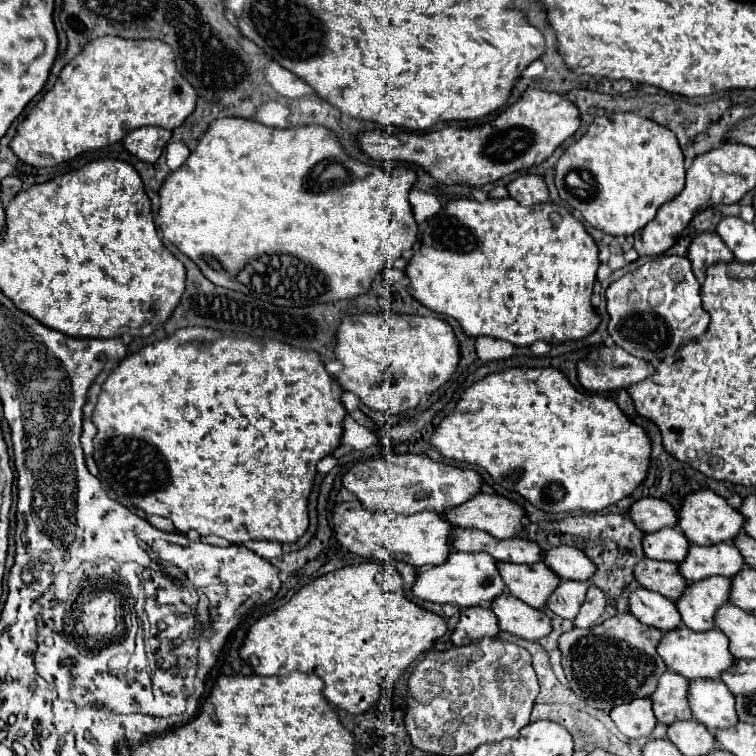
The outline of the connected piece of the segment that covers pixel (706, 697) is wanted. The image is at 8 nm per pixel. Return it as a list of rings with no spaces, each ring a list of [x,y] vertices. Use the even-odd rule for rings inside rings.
[[[689,680],[687,702],[693,718],[701,722],[709,732],[733,726],[737,722],[735,696],[727,690],[727,686],[723,686],[721,680]]]

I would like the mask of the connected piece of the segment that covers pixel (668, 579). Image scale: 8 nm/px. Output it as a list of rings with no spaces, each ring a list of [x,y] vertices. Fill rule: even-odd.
[[[643,560],[637,562],[633,568],[635,580],[643,584],[643,588],[659,592],[669,600],[677,600],[679,594],[685,590],[687,580],[681,578],[677,570],[677,562],[659,562],[659,560]]]

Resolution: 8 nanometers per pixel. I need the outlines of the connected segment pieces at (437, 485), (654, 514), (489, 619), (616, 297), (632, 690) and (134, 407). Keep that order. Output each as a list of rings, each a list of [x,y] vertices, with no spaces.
[[[395,454],[389,458],[373,458],[373,460],[363,460],[357,462],[353,468],[349,468],[343,474],[343,486],[357,496],[357,500],[363,506],[369,506],[369,510],[387,510],[395,514],[413,514],[413,512],[437,512],[441,514],[443,510],[451,506],[463,504],[463,500],[471,498],[473,494],[481,492],[481,476],[475,470],[461,470],[449,464],[435,462],[427,458],[425,454]]]
[[[641,498],[633,502],[633,506],[629,508],[629,518],[643,532],[677,526],[677,512],[671,508],[669,502],[663,502],[659,498]]]
[[[475,606],[475,608],[461,610],[459,622],[455,624],[455,630],[451,632],[449,640],[457,646],[465,646],[475,638],[493,638],[497,634],[499,634],[499,626],[491,610]]]
[[[659,256],[649,260],[611,282],[605,290],[609,312],[607,332],[619,348],[657,366],[665,356],[675,354],[683,342],[695,340],[707,330],[709,314],[701,306],[699,290],[701,286],[685,256]]]
[[[615,614],[603,624],[585,630],[573,628],[561,634],[561,666],[569,688],[597,710],[609,710],[611,706],[619,706],[631,698],[645,698],[655,690],[659,674],[667,670],[665,662],[657,654],[657,642],[661,636],[663,634],[659,630],[641,624],[633,614]]]
[[[189,328],[177,330],[171,338],[153,342],[143,346],[135,354],[127,354],[109,378],[101,384],[101,392],[97,396],[97,404],[93,410],[93,424],[97,434],[93,438],[93,458],[99,468],[99,474],[113,488],[113,492],[129,498],[137,508],[141,508],[147,516],[157,514],[169,518],[179,532],[195,530],[201,536],[215,534],[231,544],[245,544],[249,540],[277,540],[277,542],[295,542],[301,538],[309,526],[307,514],[307,496],[313,486],[313,478],[317,474],[315,466],[323,456],[329,456],[341,442],[343,418],[347,410],[341,404],[341,388],[335,378],[323,368],[319,356],[311,350],[293,348],[273,338],[255,338],[255,336],[233,336],[221,334],[213,340],[203,340]]]

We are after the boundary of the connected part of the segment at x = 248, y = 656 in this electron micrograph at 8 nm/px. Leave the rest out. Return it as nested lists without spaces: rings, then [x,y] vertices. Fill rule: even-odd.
[[[363,562],[315,578],[295,592],[287,604],[261,616],[249,628],[247,638],[239,648],[239,658],[259,676],[279,676],[289,672],[317,674],[323,678],[323,696],[329,704],[349,714],[363,714],[381,698],[383,688],[395,684],[409,664],[431,650],[435,638],[445,632],[447,626],[441,616],[423,610],[405,596],[401,576],[395,568],[393,574],[389,574],[383,564]]]

